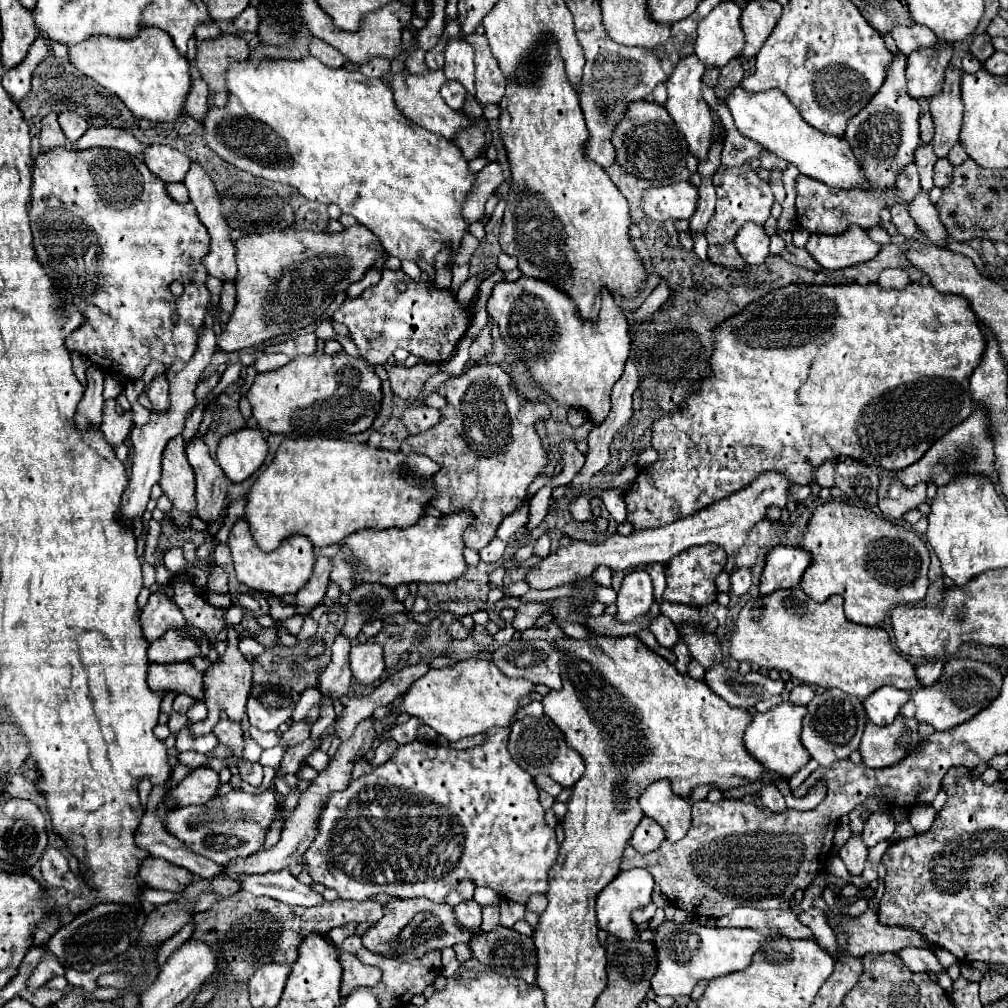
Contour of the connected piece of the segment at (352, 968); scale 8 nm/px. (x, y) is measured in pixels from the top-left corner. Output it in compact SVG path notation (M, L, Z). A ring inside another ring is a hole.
M340 951L342 963L342 997L348 997L356 987L372 987L382 979L382 973L376 967L360 963L360 959L352 953Z

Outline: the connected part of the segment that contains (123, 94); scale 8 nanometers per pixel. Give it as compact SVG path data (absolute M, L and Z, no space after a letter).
M146 27L136 39L118 41L104 39L86 39L76 47L70 47L70 61L92 77L96 83L118 95L124 105L138 119L148 119L156 123L174 123L186 105L186 97L192 87L188 59L180 55L166 31L156 27Z

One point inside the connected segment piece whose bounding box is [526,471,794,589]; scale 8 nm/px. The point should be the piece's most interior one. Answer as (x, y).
(728, 523)

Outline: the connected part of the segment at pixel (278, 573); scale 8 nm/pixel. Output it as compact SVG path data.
M238 519L230 531L228 545L232 551L232 559L234 559L236 579L256 591L266 591L276 597L286 594L296 595L308 583L308 579L314 571L314 547L312 547L310 539L304 539L304 535L288 537L276 551L272 551L270 555L264 555L256 547L256 543L252 543L248 523L244 519Z

